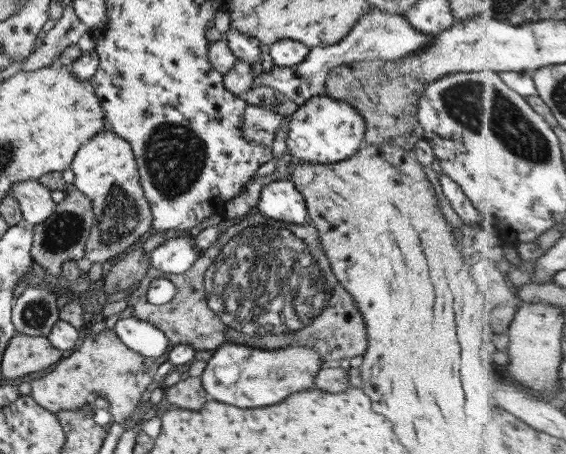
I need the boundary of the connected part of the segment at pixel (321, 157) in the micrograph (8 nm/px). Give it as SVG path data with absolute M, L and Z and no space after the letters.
M319 94L309 98L291 116L286 143L292 160L331 164L352 157L362 148L365 131L364 118L353 106Z

